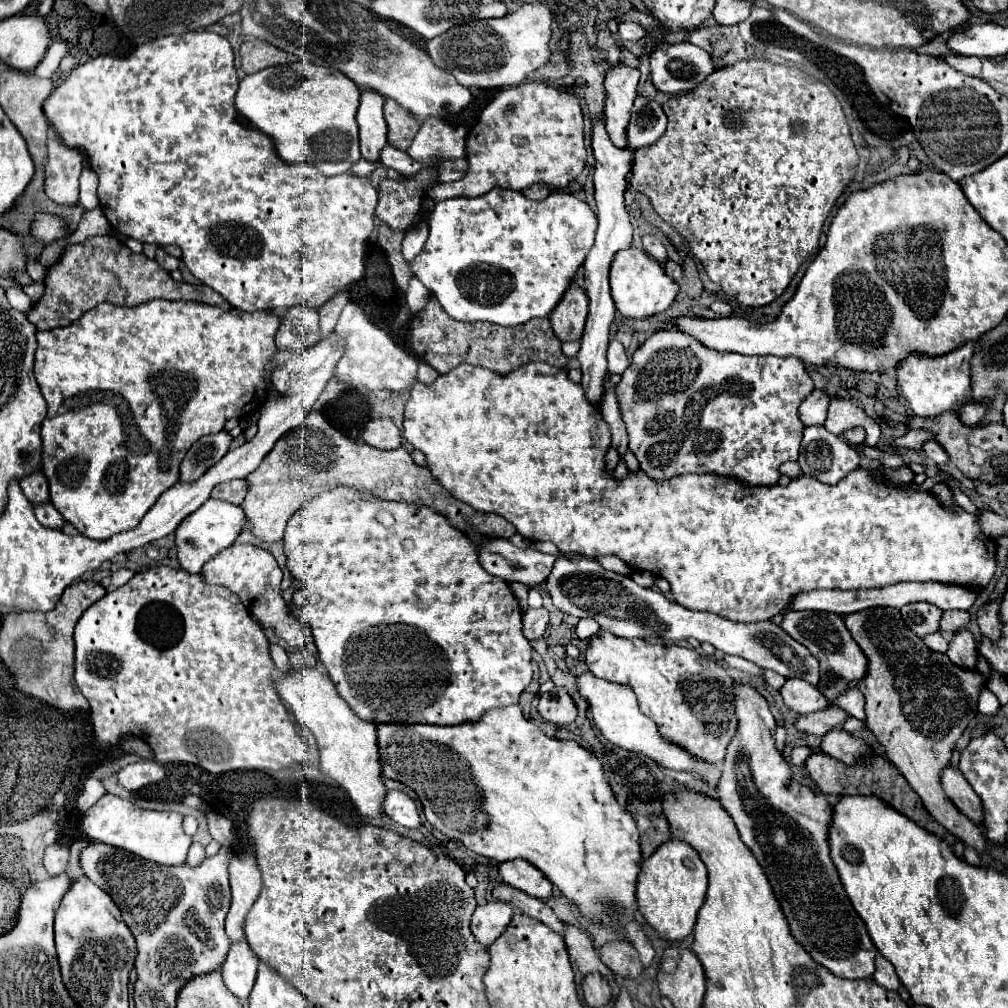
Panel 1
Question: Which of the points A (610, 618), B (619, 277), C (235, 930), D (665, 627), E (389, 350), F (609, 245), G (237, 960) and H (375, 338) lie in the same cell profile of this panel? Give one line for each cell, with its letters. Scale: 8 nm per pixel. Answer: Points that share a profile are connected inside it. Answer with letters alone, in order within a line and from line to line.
A D
B
C
E H
F
G

